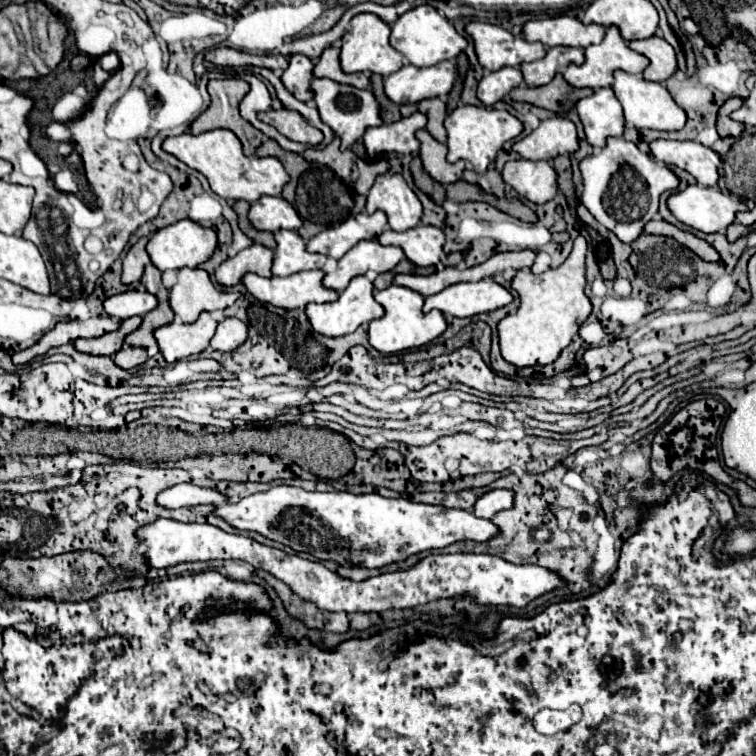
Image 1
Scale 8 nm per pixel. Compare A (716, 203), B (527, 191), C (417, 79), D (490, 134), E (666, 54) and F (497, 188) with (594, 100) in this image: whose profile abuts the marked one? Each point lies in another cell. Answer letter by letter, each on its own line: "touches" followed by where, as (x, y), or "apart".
A: apart
B: apart
C: apart
D: apart
E: apart
F: apart

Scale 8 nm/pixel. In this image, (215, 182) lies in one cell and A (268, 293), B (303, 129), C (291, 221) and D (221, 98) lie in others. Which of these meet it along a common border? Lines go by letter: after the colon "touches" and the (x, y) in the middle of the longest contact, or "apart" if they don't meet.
A: apart
B: apart
C: touches (266, 194)
D: touches (216, 128)

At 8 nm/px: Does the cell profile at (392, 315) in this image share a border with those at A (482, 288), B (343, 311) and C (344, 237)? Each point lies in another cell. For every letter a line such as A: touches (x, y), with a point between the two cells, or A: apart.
A: touches (431, 309)
B: touches (379, 304)
C: apart

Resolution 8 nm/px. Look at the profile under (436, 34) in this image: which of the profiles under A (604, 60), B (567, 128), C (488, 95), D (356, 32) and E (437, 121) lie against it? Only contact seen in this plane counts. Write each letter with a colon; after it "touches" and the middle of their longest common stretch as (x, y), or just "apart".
A: apart
B: apart
C: apart
D: touches (393, 46)
E: apart

